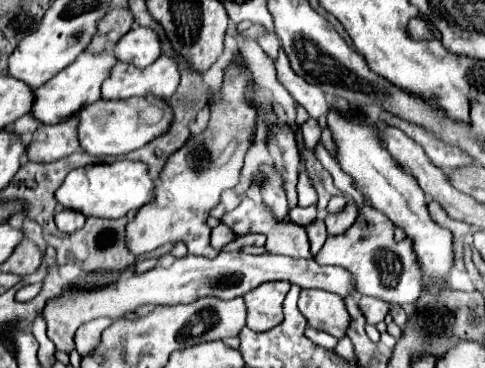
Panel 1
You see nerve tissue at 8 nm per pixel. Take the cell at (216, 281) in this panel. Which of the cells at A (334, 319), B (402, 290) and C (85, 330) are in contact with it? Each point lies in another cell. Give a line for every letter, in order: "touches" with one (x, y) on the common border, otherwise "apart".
A: touches (326, 290)
B: touches (341, 267)
C: touches (85, 323)

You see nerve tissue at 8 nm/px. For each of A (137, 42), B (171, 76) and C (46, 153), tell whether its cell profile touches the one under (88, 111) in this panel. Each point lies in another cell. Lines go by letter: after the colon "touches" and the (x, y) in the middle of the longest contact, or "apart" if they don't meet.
A: apart
B: touches (135, 96)
C: touches (76, 132)

